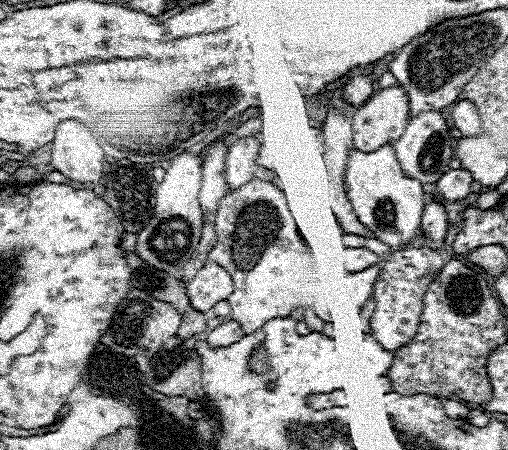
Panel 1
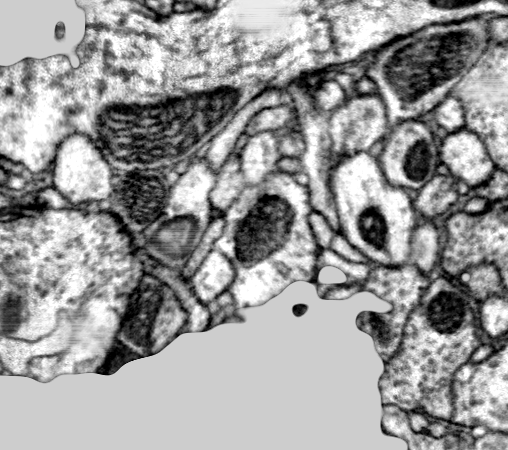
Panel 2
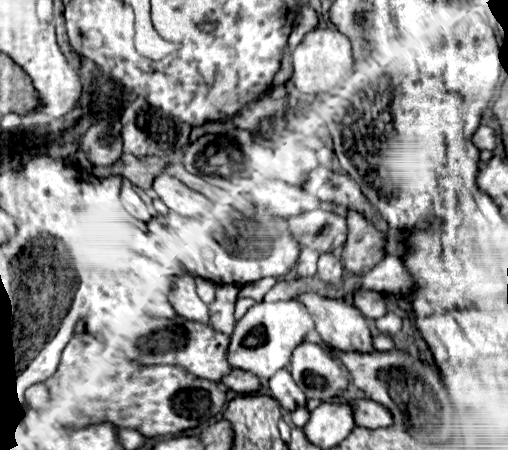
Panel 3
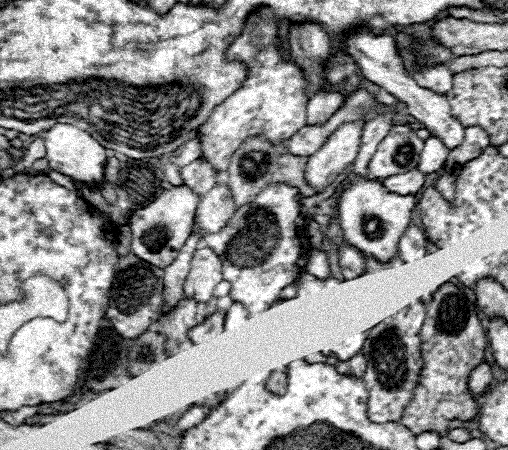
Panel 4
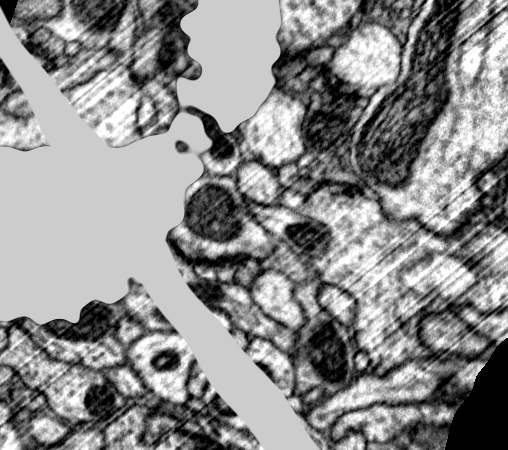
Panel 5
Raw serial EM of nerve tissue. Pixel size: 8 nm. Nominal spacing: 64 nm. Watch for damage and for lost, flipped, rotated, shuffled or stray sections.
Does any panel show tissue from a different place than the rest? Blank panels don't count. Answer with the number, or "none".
none

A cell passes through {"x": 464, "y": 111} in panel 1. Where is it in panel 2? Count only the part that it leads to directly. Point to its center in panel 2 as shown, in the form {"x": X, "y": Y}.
{"x": 450, "y": 116}

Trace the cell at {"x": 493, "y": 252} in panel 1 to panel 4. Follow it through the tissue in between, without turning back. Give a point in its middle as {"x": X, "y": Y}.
{"x": 492, "y": 299}

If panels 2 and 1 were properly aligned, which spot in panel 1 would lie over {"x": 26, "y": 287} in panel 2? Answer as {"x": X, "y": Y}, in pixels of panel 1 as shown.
{"x": 3, "y": 278}

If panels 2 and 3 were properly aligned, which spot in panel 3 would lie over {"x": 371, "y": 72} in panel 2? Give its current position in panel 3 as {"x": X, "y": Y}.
{"x": 403, "y": 347}

